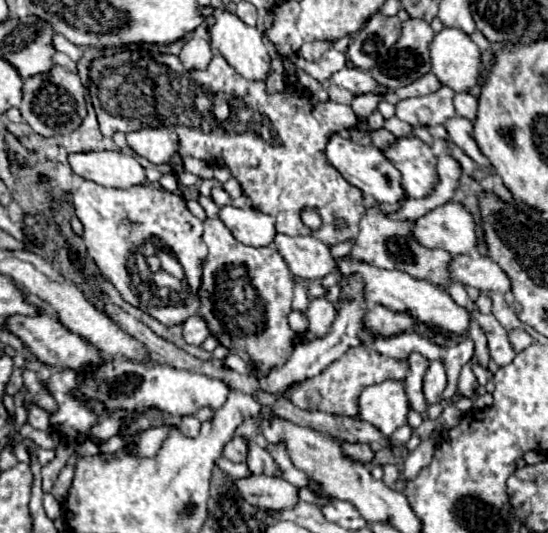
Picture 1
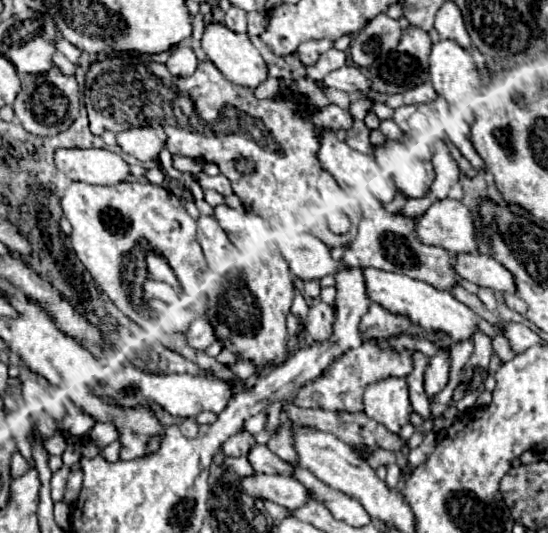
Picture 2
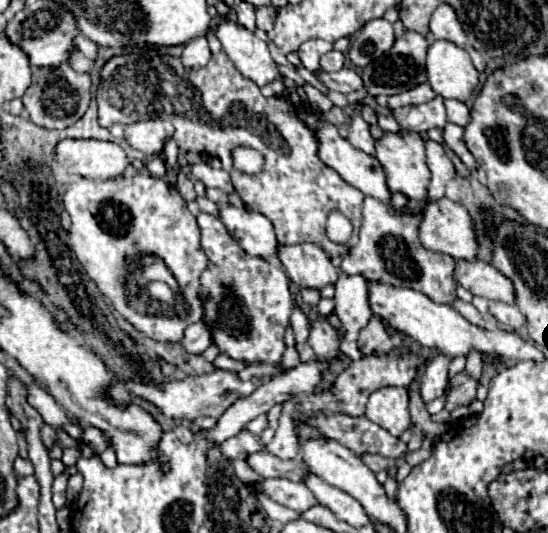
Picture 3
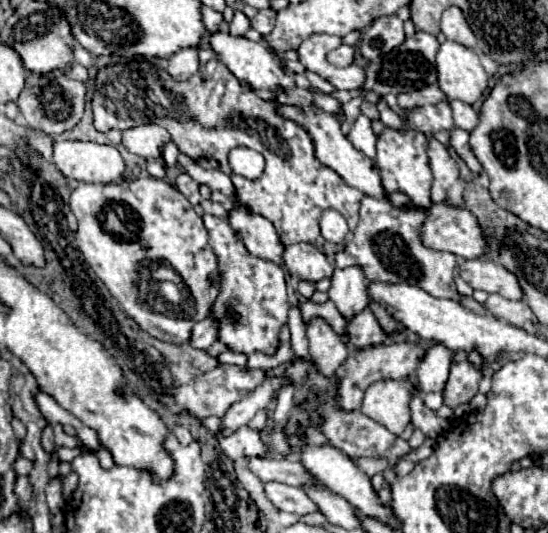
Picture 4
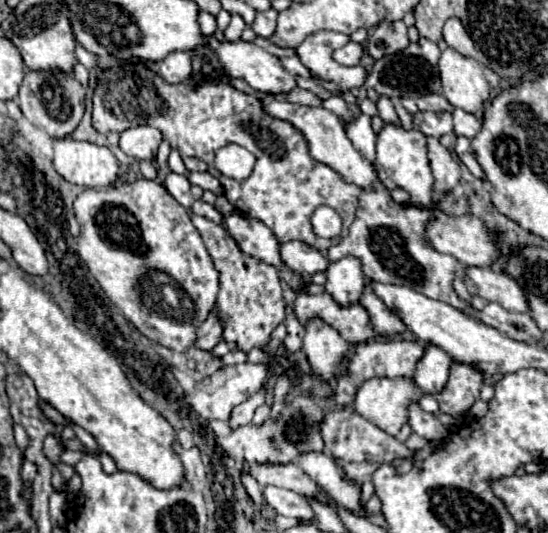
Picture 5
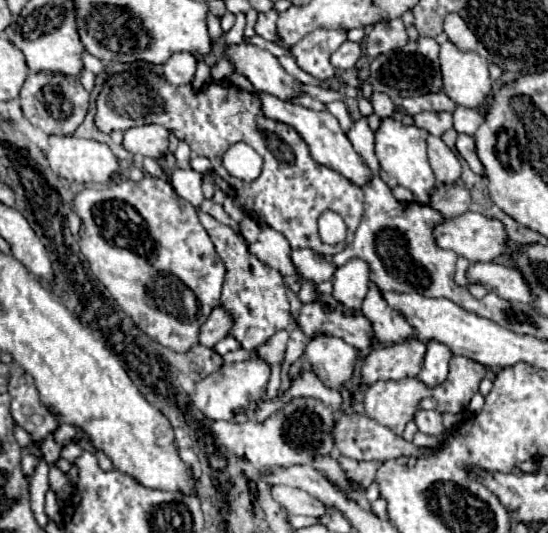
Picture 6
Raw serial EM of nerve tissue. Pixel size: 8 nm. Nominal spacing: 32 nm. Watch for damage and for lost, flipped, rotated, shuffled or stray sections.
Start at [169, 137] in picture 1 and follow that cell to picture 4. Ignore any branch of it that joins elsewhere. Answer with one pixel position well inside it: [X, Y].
[147, 141]

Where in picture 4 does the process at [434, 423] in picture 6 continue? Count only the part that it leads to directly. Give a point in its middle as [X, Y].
[426, 420]

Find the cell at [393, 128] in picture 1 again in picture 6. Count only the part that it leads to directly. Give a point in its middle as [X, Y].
[383, 106]

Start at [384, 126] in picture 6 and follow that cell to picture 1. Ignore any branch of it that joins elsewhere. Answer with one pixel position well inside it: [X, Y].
[414, 159]

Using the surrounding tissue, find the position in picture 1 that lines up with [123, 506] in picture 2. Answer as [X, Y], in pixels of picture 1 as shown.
[118, 504]

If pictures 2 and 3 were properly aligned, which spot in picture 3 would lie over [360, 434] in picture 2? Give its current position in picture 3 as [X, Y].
[361, 438]

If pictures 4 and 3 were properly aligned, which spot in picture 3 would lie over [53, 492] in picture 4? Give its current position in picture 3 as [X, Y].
[58, 492]

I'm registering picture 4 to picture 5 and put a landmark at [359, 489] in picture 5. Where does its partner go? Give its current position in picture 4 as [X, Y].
[368, 486]

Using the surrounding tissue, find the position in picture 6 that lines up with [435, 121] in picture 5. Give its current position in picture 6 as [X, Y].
[434, 117]

